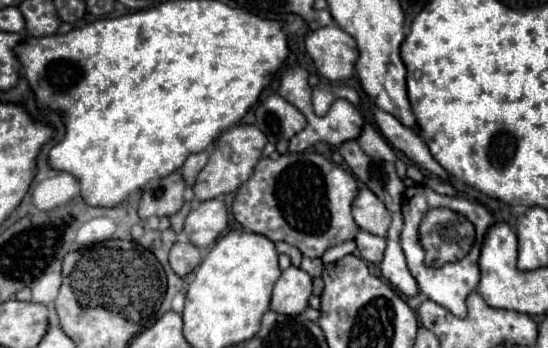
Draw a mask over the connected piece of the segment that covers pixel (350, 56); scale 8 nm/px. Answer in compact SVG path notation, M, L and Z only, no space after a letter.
M337 25L309 31L305 37L305 49L317 71L329 81L349 79L359 55L355 39Z

